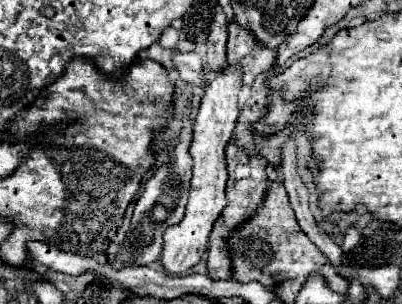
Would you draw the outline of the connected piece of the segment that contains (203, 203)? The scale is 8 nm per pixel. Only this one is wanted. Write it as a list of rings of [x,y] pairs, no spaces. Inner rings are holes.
[[[229,64],[221,72],[211,76],[211,82],[205,88],[205,96],[199,106],[199,114],[195,118],[195,132],[193,132],[193,142],[191,142],[191,156],[193,156],[193,180],[191,180],[191,192],[189,192],[189,202],[185,210],[185,218],[177,224],[165,230],[165,246],[161,252],[161,266],[169,274],[185,274],[191,266],[195,266],[201,256],[205,254],[209,246],[209,234],[227,206],[225,198],[225,184],[227,184],[227,162],[225,162],[225,148],[233,136],[235,122],[239,118],[239,104],[237,96],[241,90],[241,68],[233,68]]]

